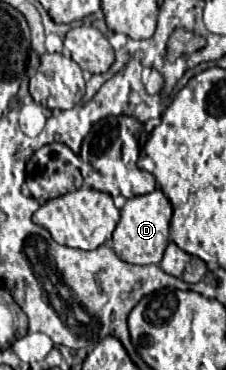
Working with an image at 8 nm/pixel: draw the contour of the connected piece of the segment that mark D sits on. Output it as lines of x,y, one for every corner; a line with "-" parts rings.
156,189
152,193
126,199
120,213
122,213
122,217
114,229
116,255
122,261
134,263
134,265
160,263
164,249
168,245
168,227
170,227
170,217
172,217
172,205
170,205
168,197
160,189

